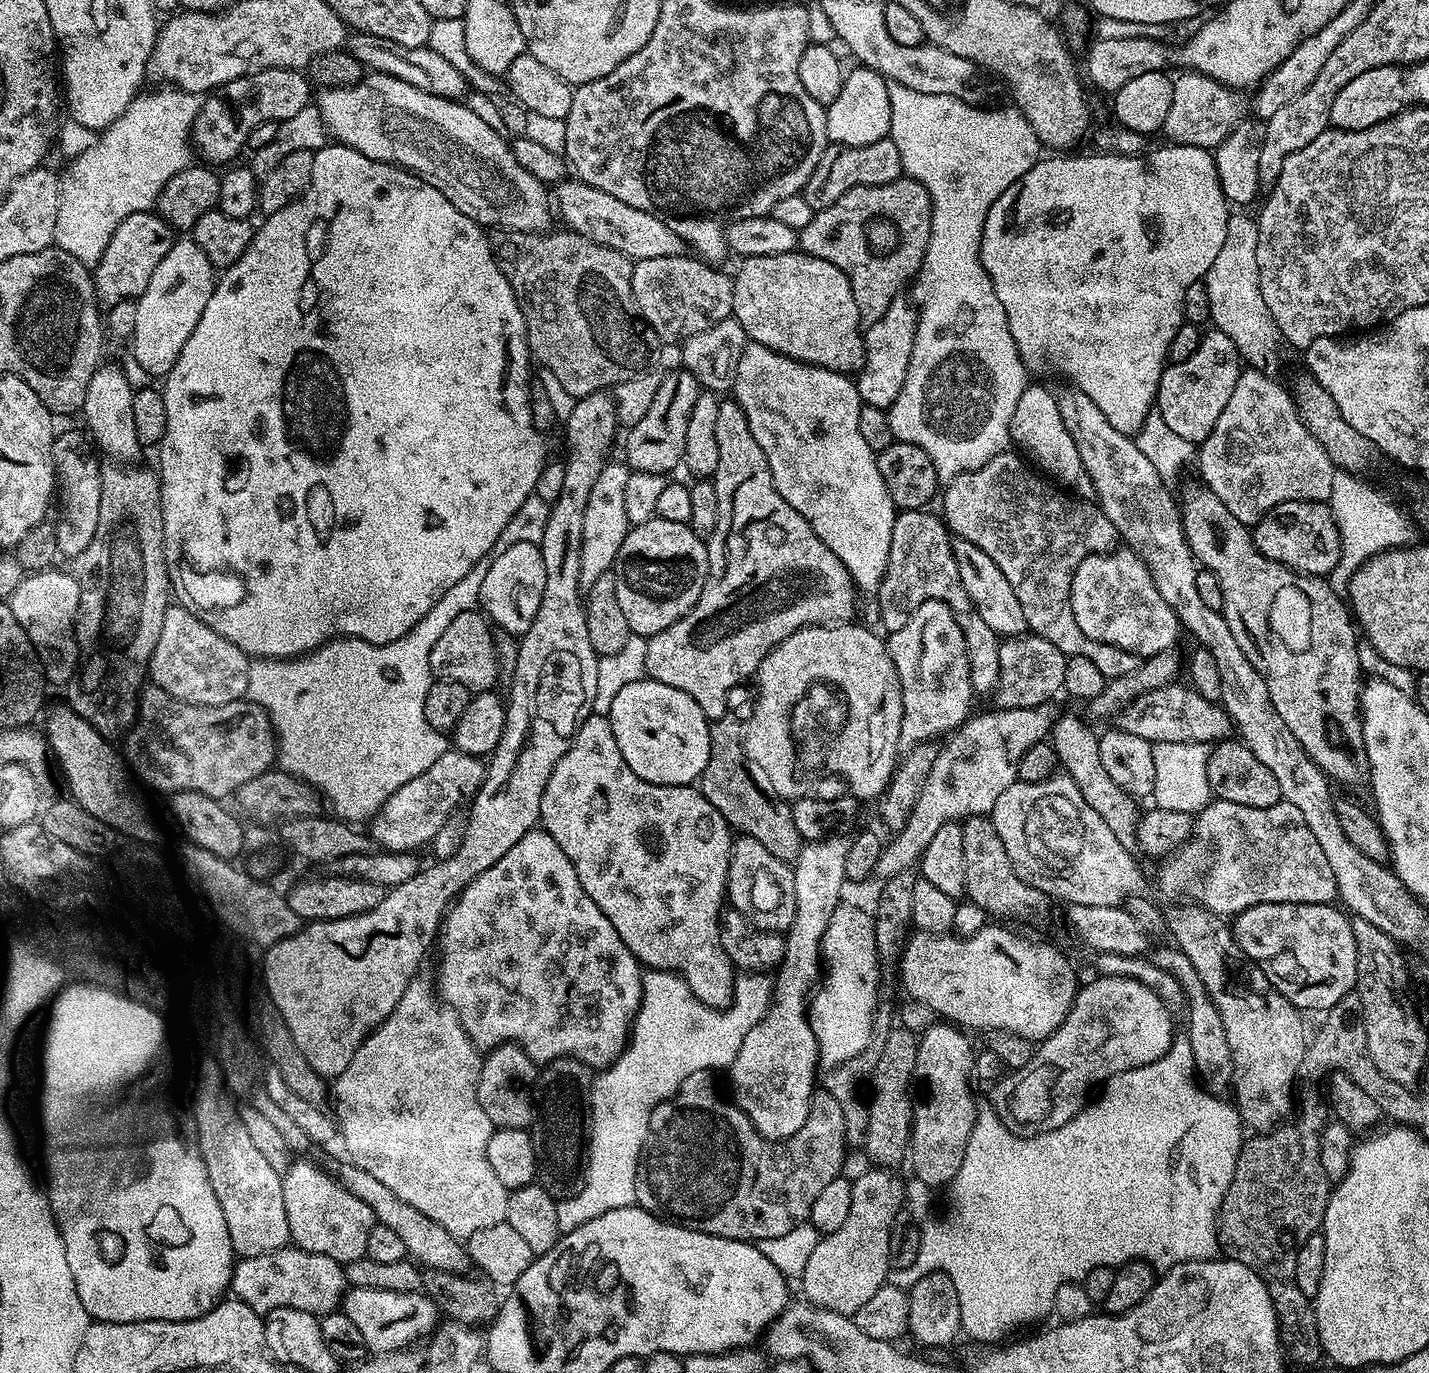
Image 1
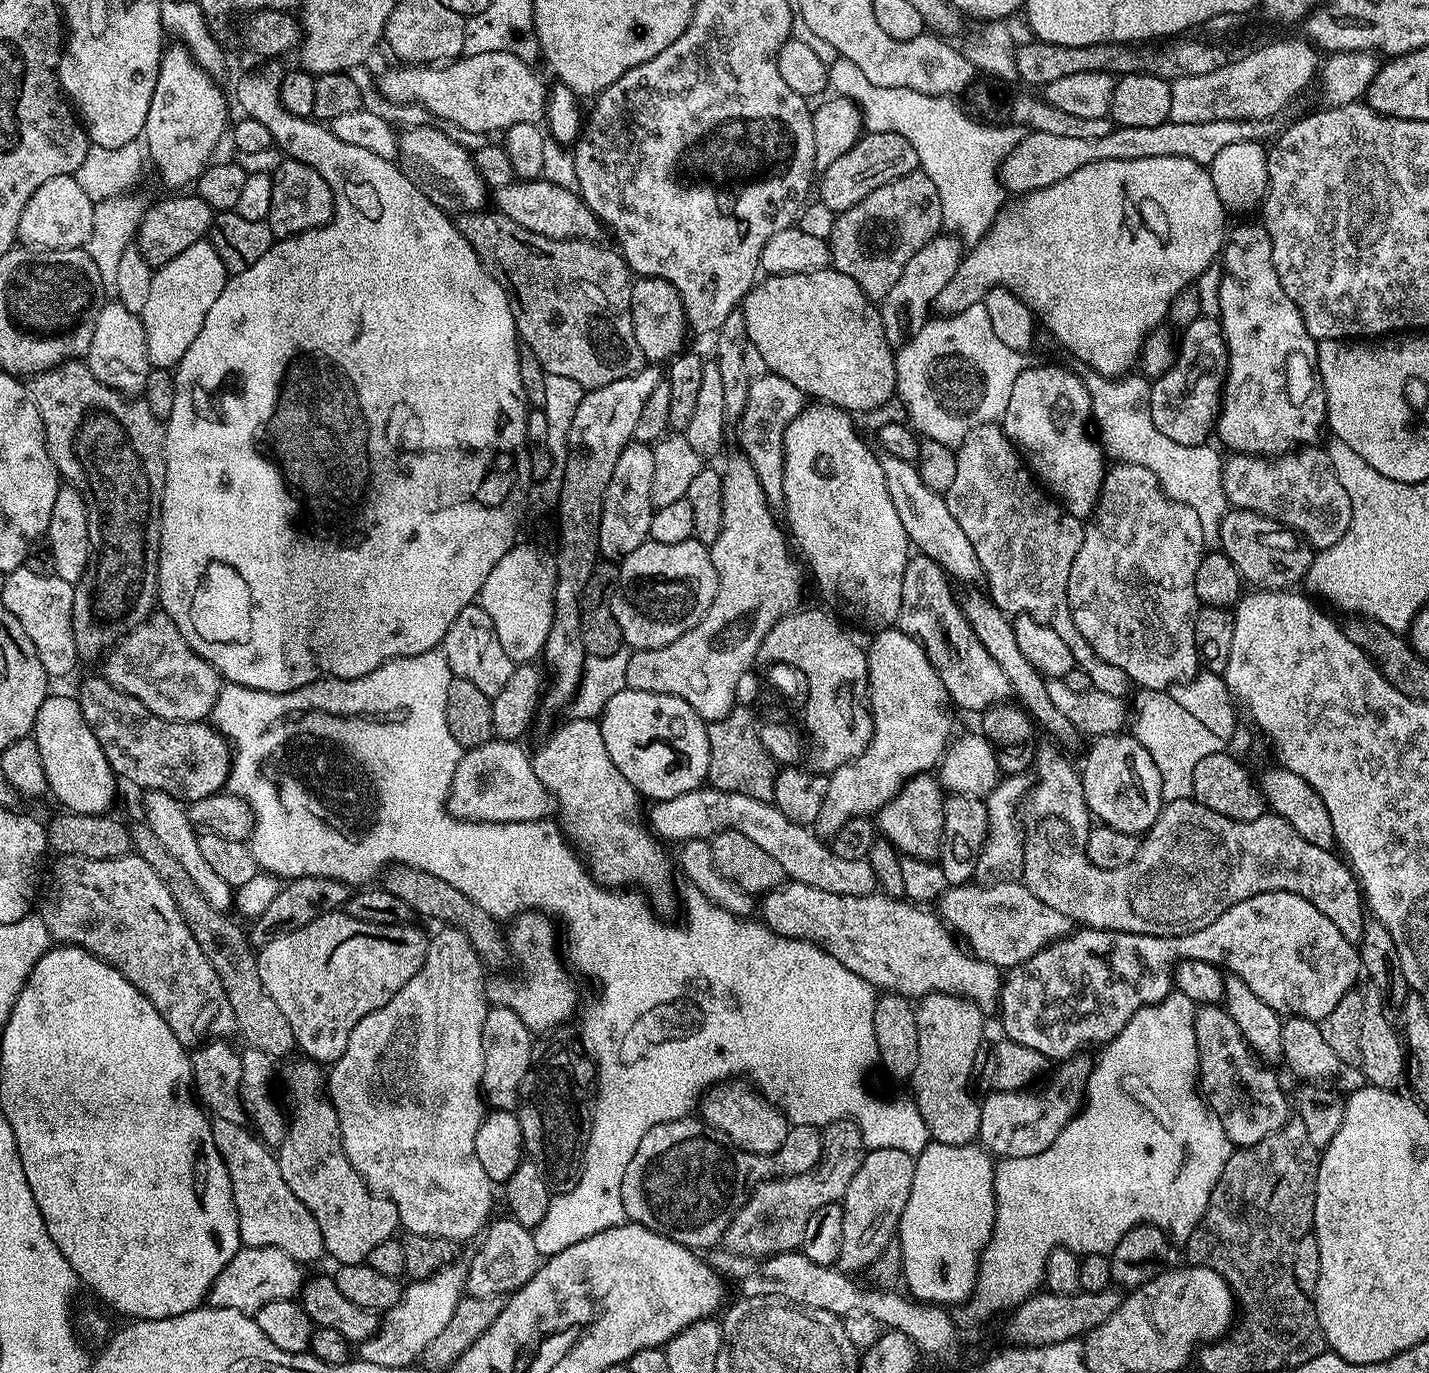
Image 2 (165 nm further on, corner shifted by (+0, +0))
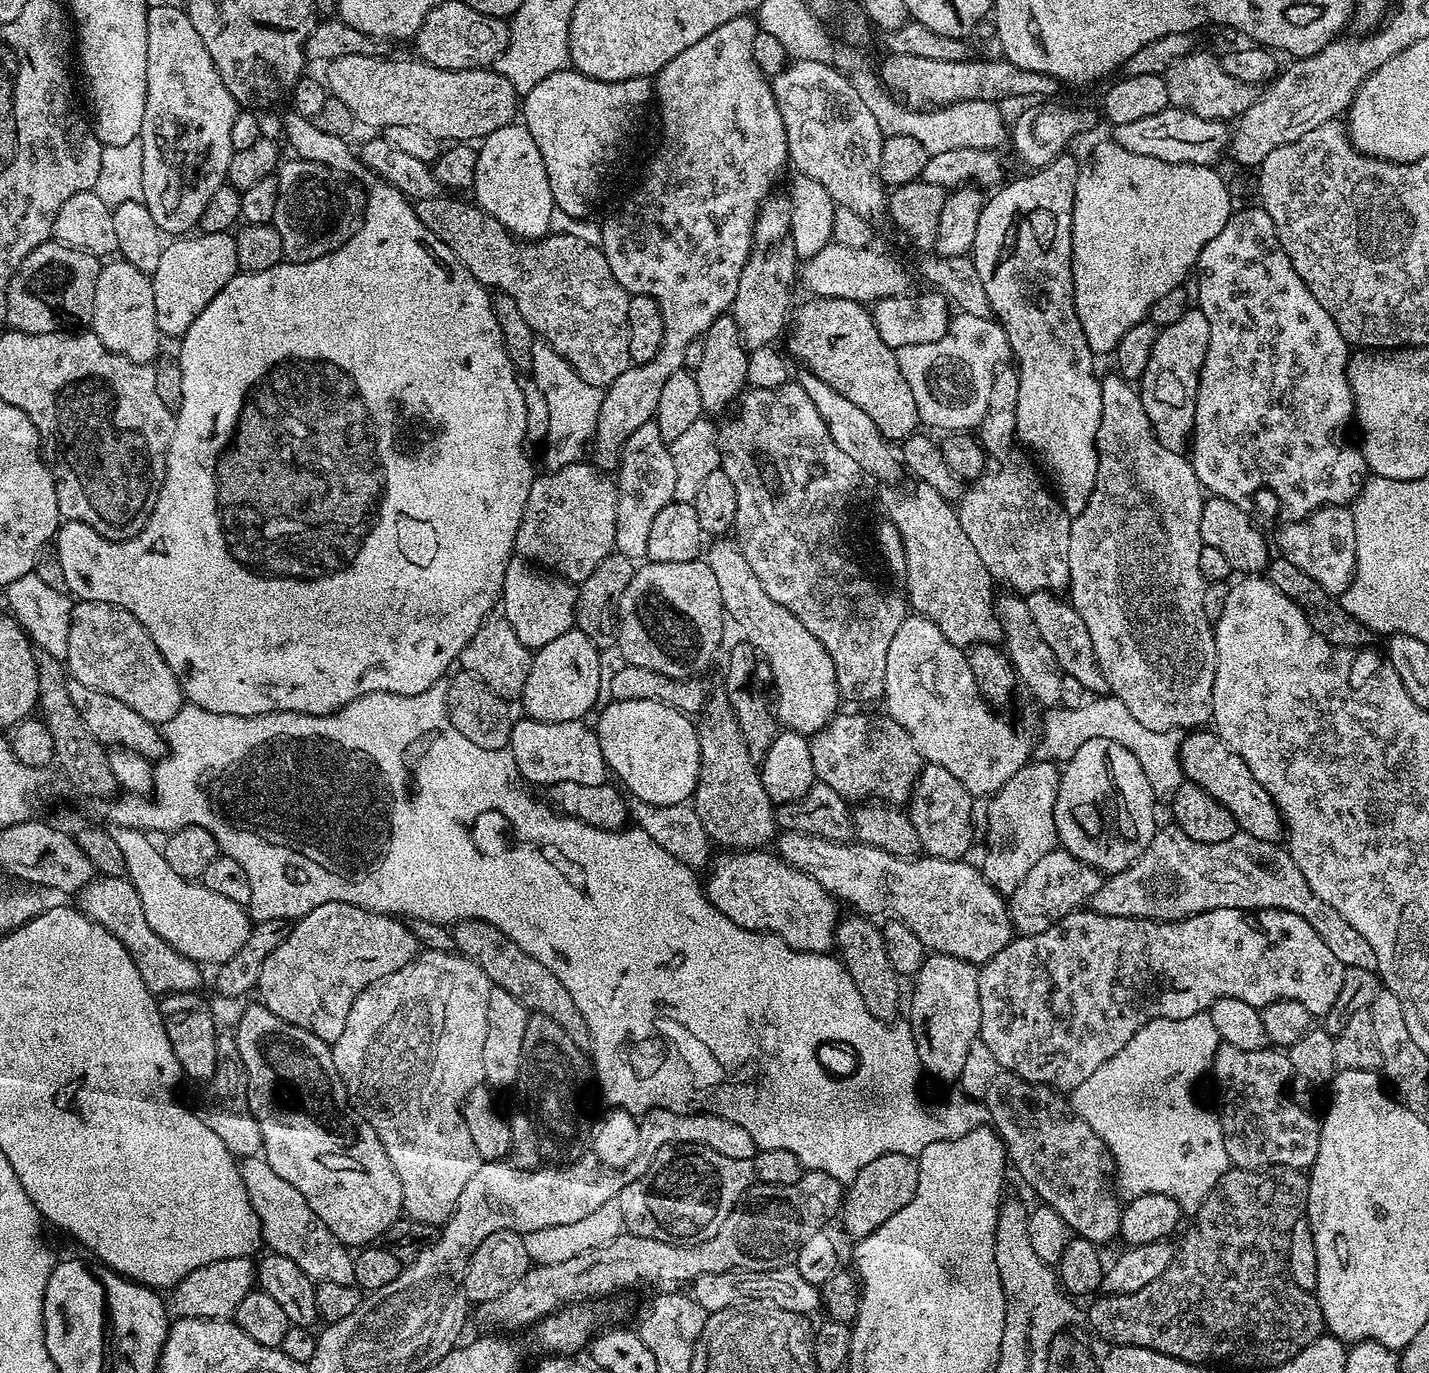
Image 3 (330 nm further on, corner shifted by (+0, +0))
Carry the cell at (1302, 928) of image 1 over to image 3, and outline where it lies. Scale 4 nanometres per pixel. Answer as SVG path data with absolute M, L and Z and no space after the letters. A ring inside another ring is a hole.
M1219 908L1197 916L1188 916L1184 920L1139 920L1107 916L1091 910L1077 910L1066 914L1042 933L1017 935L1006 947L998 950L994 958L979 965L978 1002L982 1002L979 1039L984 1040L986 1046L990 1046L990 1051L994 1058L998 1058L1003 1071L1013 1072L1031 1084L1045 1084L1047 1088L1054 1088L1061 1094L1071 1094L1078 1086L1082 1086L1082 1082L1086 1082L1086 1078L1090 1078L1090 1074L1094 1074L1094 1070L1098 1070L1098 1066L1102 1066L1102 1062L1114 1058L1114 1054L1118 1054L1118 1050L1122 1050L1122 1046L1126 1046L1126 1042L1130 1042L1130 1038L1134 1038L1134 1034L1151 1020L1177 1020L1190 1018L1199 1012L1207 1013L1212 1004L1222 998L1238 998L1261 1010L1279 1000L1293 1000L1302 1002L1302 1006L1310 1010L1312 1017L1323 1018L1328 1015L1334 1002L1338 1002L1338 990L1342 990L1344 969L1344 964L1334 958L1330 946L1322 942L1318 930L1314 930L1314 926L1306 922L1306 918L1277 908Z

